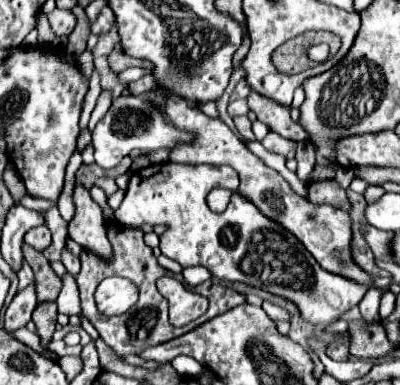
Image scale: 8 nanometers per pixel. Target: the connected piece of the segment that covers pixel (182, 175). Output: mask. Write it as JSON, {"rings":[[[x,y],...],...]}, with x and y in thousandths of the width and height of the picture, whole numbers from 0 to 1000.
{"rings":[[[423,418],[373,429],[333,444],[288,564],[298,579],[338,590],[358,584],[358,574],[413,584],[413,600],[398,610],[408,662],[458,694],[503,688],[553,730],[598,730],[698,766],[728,782],[748,803],[753,829],[778,844],[833,839],[898,792],[918,761],[913,740],[808,704],[723,600],[653,558],[648,543],[603,506],[583,506],[558,553],[533,553],[518,538],[513,517],[528,491],[558,486],[588,496],[593,481],[598,460],[573,429],[443,429]]]}

